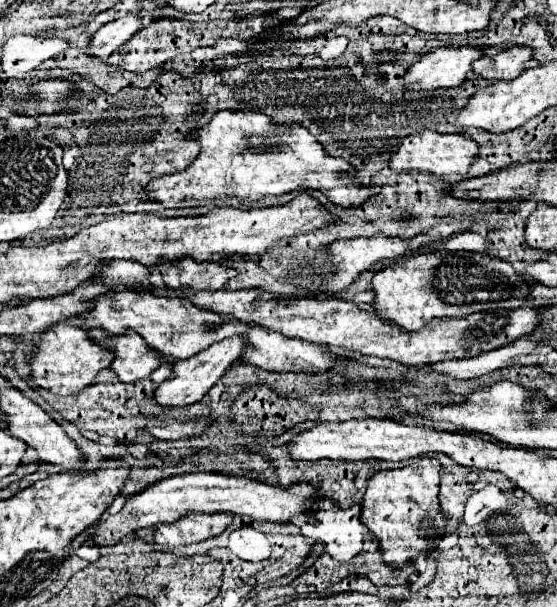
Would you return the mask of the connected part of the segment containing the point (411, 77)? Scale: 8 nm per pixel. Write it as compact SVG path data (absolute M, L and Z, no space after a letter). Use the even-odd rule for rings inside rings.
M440 47L426 53L404 75L404 87L414 91L458 87L472 71L472 63L486 55L484 51L484 47Z

